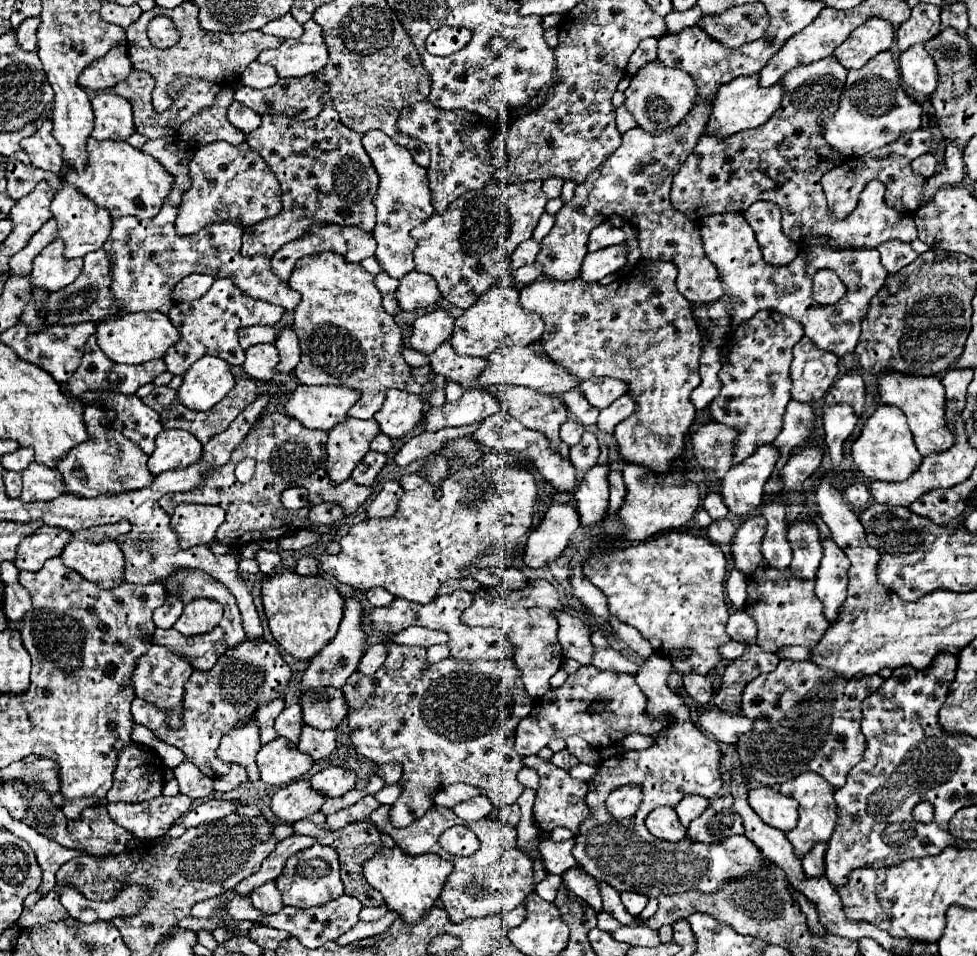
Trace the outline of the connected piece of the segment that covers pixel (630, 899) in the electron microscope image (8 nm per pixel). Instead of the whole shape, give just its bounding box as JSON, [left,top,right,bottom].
[620,891,648,917]

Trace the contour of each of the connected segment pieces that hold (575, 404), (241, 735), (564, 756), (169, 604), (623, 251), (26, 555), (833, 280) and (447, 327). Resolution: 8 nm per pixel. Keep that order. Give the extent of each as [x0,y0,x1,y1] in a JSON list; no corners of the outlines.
[[562,389,598,425],[218,715,260,781],[550,749,580,771],[154,593,184,629],[580,243,628,281],[16,529,70,571],[812,269,846,305],[410,309,454,355]]

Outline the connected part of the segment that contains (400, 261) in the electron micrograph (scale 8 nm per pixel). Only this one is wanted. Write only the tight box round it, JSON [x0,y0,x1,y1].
[362,131,434,279]

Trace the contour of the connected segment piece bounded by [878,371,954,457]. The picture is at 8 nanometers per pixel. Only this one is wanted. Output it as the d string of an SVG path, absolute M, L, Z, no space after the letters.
M884 371L878 379L878 389L880 389L880 401L884 405L894 405L902 409L902 413L908 417L914 443L922 457L938 451L948 451L954 445L954 435L948 429L948 421L944 417L946 397L944 397L944 387L940 385L940 377L910 377L894 371Z

